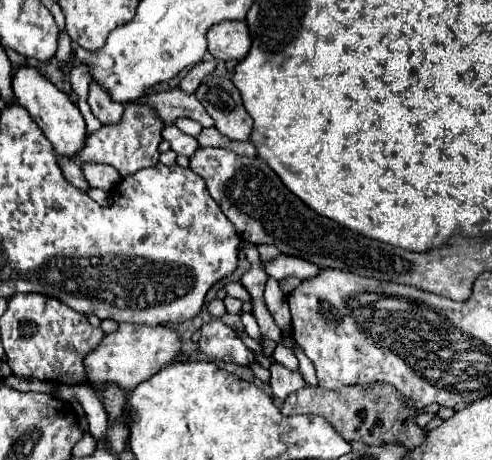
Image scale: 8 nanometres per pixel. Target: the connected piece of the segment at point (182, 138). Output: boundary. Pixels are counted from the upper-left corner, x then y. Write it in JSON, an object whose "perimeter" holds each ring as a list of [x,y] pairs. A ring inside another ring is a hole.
{"perimeter":[[[175,124],[165,126],[161,132],[163,132],[163,134],[161,134],[163,140],[167,140],[167,142],[171,144],[171,150],[175,150],[177,154],[183,154],[183,156],[187,156],[187,158],[191,158],[193,152],[197,150],[197,146],[199,146],[193,136],[183,134]]]}

